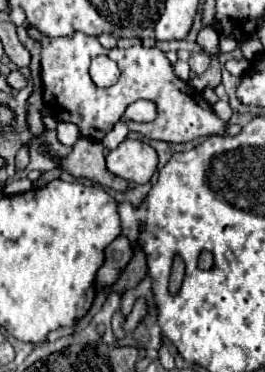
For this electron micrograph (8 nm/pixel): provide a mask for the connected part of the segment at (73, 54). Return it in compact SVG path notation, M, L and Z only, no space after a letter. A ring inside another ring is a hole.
M20 25L18 27L18 37L24 43L24 47L32 53L32 73L34 73L34 93L30 97L30 129L36 137L42 133L42 117L40 117L40 75L38 75L38 57L40 57L40 47L38 41L42 43L42 95L46 107L58 117L58 121L72 121L80 127L84 137L92 137L96 141L102 141L102 137L110 131L110 127L122 117L124 109L134 103L136 99L152 99L158 103L158 117L154 123L134 123L128 121L128 127L132 131L142 133L148 139L160 139L168 143L188 143L196 137L204 135L224 135L226 123L218 119L212 111L212 107L206 103L202 93L196 89L190 89L188 83L178 79L172 71L172 63L166 59L166 55L156 49L156 47L144 47L144 45L132 45L128 49L112 49L112 59L117 63L121 71L120 79L116 85L108 89L100 89L92 83L88 75L88 59L96 55L108 55L110 51L104 49L96 37L76 33L74 37L58 37L50 39L36 29ZM30 35L34 39L30 39Z

